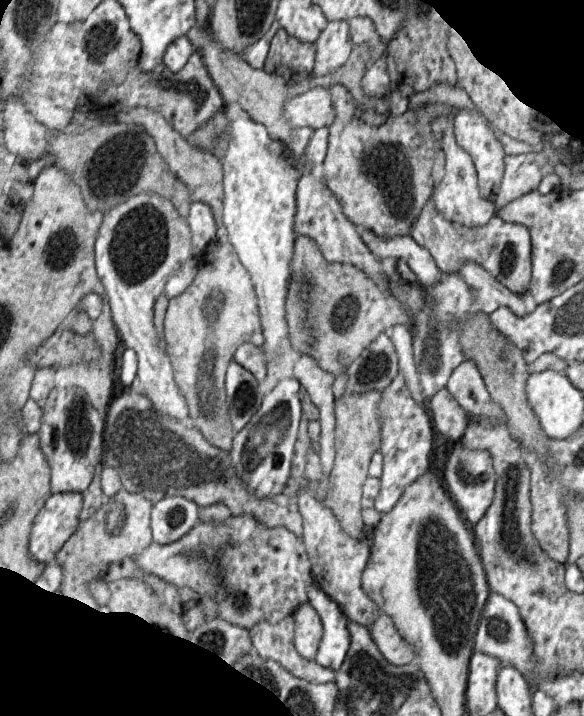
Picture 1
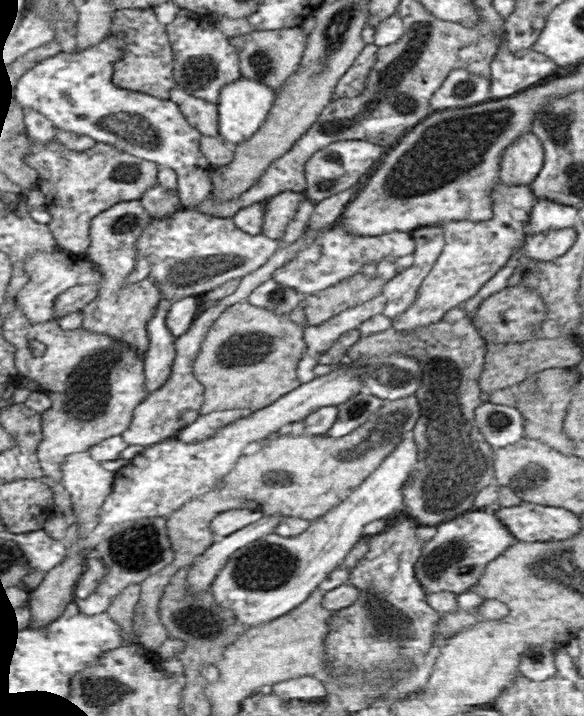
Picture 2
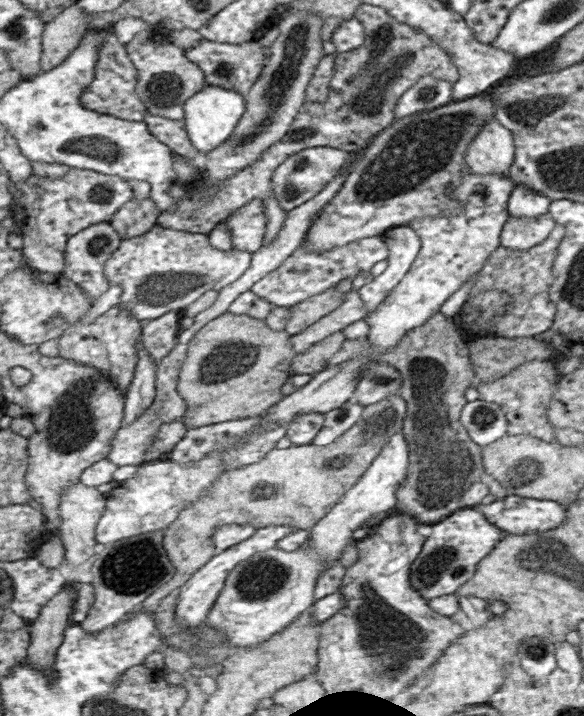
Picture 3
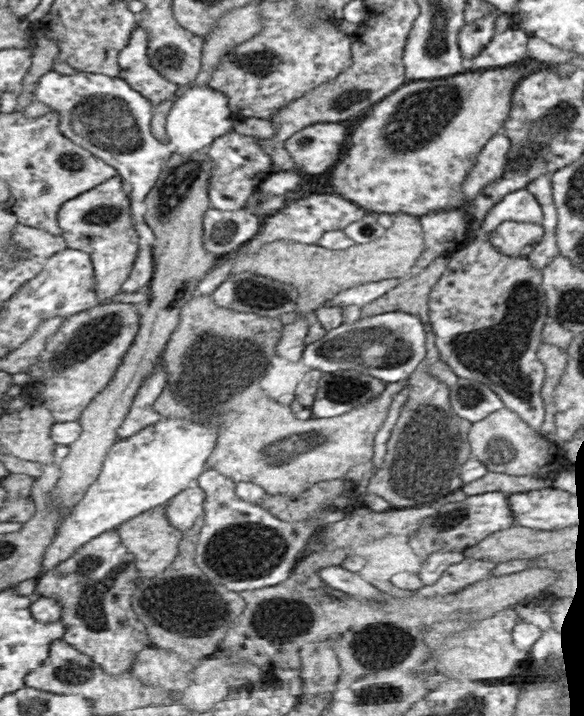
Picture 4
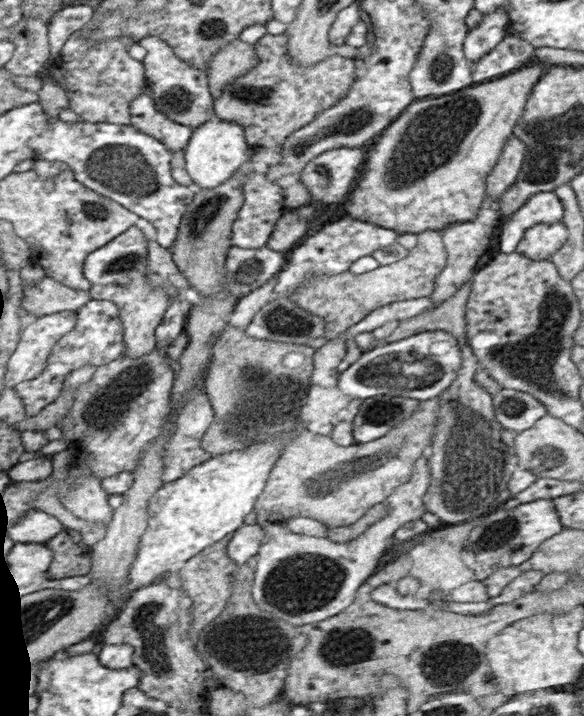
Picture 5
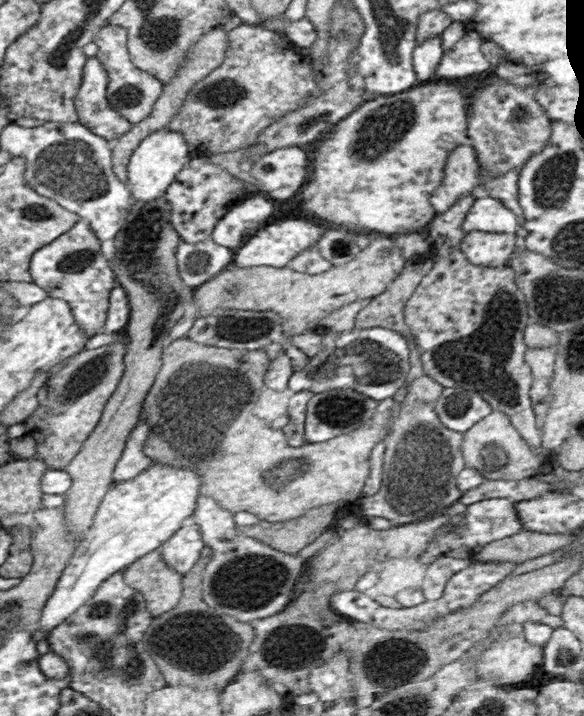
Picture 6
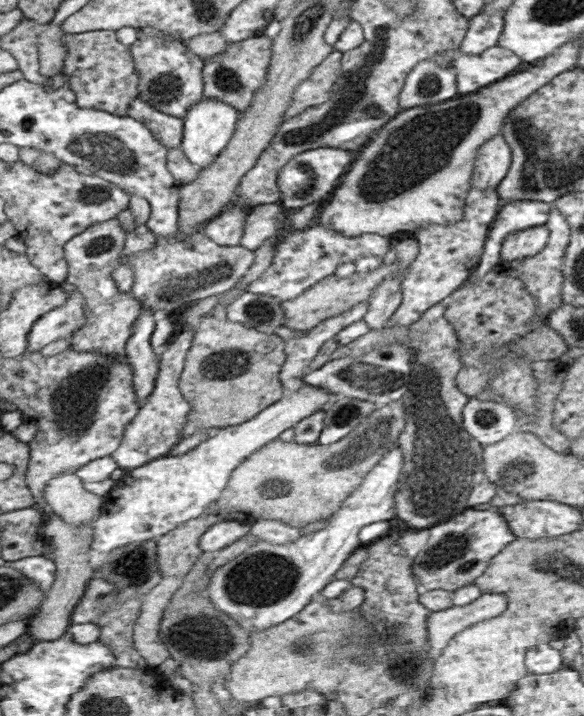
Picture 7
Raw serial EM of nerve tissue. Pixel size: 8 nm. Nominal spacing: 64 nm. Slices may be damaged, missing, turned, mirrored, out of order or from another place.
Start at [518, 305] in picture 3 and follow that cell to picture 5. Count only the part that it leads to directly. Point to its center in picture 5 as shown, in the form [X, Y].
[571, 260]

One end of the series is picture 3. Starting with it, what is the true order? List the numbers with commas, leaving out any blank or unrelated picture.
3, 2, 7, 1, 5, 4, 6

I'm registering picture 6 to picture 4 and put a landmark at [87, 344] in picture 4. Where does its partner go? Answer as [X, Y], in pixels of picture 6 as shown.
[71, 391]

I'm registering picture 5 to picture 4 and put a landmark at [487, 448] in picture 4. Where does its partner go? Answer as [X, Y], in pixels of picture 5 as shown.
[534, 456]

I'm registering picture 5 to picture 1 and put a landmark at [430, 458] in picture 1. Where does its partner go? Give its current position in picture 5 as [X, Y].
[330, 224]

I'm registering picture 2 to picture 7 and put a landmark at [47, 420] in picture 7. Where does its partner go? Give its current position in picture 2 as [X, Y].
[61, 395]

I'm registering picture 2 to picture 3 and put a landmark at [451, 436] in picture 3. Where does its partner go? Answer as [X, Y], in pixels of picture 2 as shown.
[463, 437]

